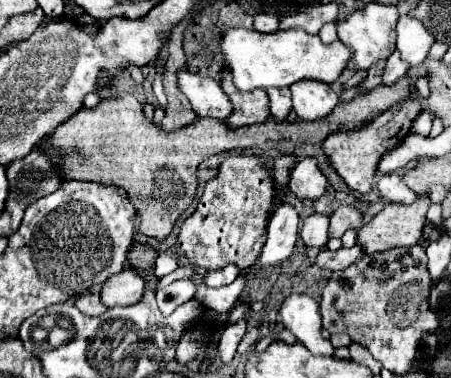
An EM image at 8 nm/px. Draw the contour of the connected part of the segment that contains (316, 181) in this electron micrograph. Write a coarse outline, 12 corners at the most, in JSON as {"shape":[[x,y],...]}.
{"shape":[[315,156],[291,172],[289,190],[299,200],[317,200],[327,178]]}

